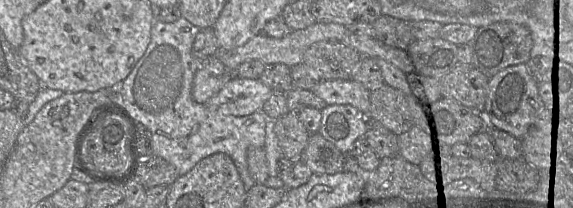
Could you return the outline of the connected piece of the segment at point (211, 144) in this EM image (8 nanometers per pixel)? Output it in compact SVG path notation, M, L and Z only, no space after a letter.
M183 17L171 23L154 21L151 28L151 40L144 55L121 83L121 94L123 95L121 105L126 108L135 122L142 123L150 131L151 155L161 157L171 163L179 176L189 172L203 158L215 153L225 153L234 161L246 190L248 190L257 183L248 170L247 151L251 147L264 147L268 118L262 111L245 116L223 114L192 98L194 75L200 68L200 60L193 56L192 46L199 31L198 27Z

